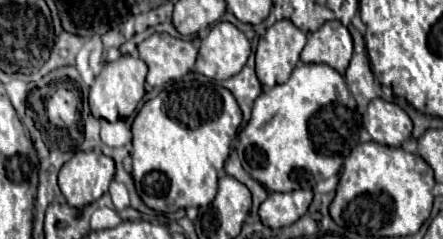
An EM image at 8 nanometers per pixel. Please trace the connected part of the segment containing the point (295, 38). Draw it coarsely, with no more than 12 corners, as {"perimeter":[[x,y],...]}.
{"perimeter":[[292,21],[268,27],[256,49],[256,75],[288,81],[304,45]]}

